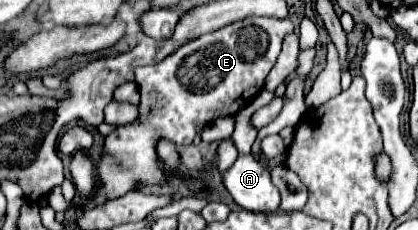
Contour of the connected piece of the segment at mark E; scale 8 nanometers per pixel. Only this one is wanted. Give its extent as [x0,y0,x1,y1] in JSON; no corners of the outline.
[82,16,294,210]

